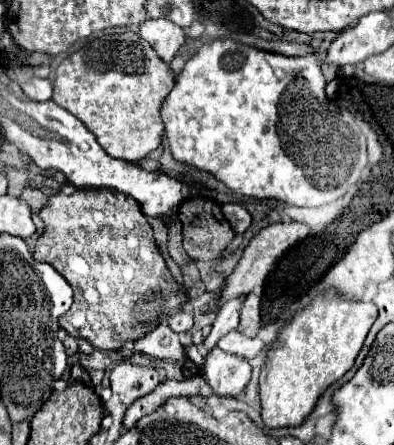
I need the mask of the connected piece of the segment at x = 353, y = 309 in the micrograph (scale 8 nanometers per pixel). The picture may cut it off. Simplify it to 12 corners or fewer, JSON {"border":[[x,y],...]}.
{"border":[[321,293],[269,347],[263,425],[305,423],[353,367],[373,303]]}

